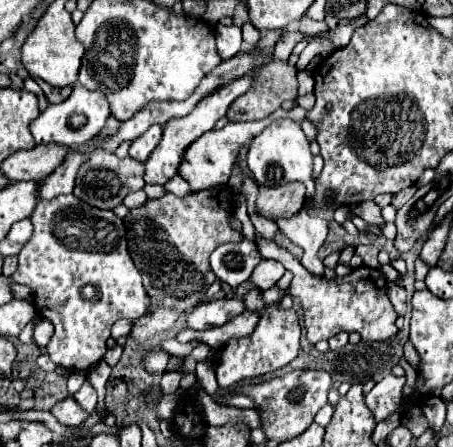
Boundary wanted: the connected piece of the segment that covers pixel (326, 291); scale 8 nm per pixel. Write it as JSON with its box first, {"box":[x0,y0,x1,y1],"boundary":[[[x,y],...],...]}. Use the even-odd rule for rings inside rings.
{"box":[257,236,397,344],"boundary":[[[257,236],[257,248],[263,258],[279,260],[289,272],[293,272],[295,278],[287,288],[287,296],[299,298],[304,310],[303,320],[307,340],[311,344],[319,340],[327,340],[329,336],[341,330],[359,332],[363,340],[389,340],[391,336],[397,334],[397,326],[395,326],[397,314],[391,300],[387,298],[387,280],[379,268],[361,266],[361,268],[355,268],[345,278],[325,280],[307,272],[301,266],[301,262],[291,256],[289,250],[277,246],[273,240],[263,240]]]}

